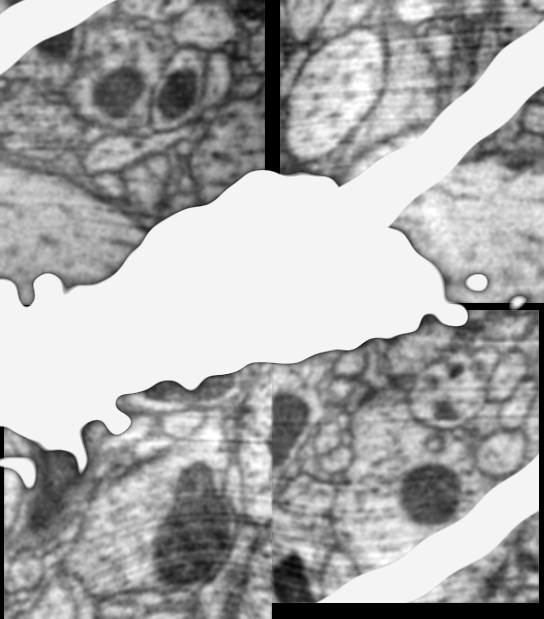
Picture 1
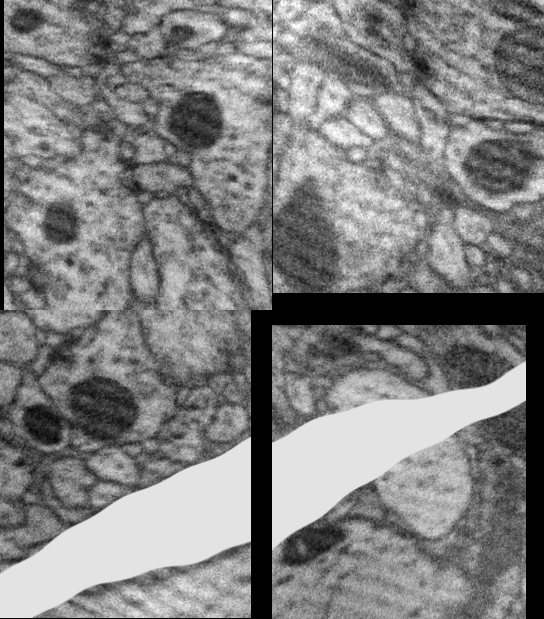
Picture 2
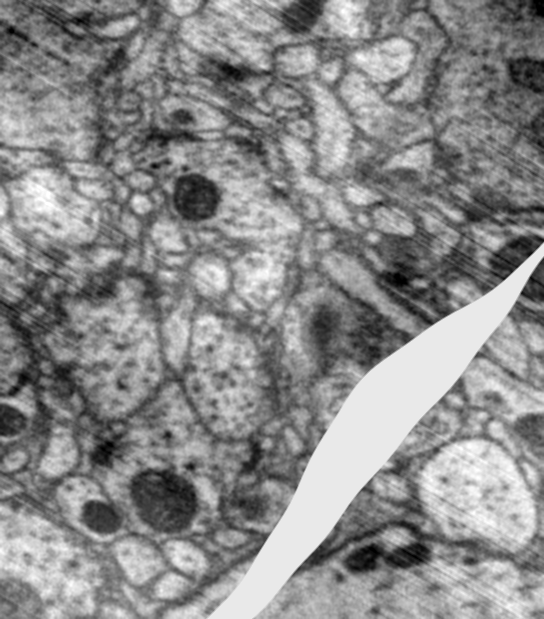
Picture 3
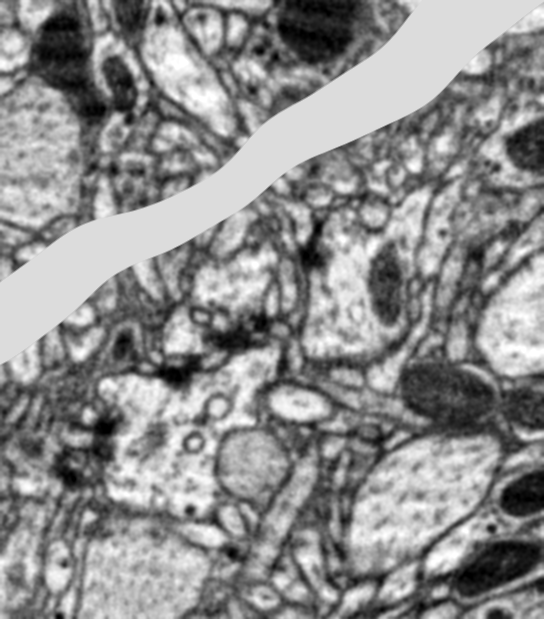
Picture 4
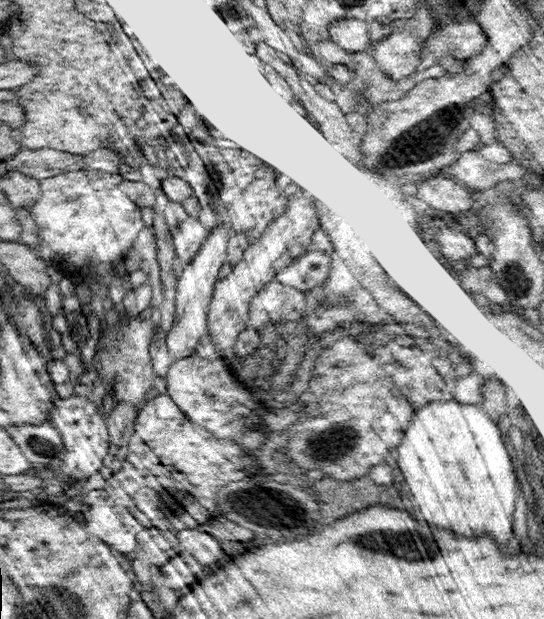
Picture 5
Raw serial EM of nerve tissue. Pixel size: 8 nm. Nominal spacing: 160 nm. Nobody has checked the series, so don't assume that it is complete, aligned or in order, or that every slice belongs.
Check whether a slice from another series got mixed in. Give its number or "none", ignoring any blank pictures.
4

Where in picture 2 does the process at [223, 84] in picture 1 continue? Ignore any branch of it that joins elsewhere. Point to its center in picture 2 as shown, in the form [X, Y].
[0, 385]

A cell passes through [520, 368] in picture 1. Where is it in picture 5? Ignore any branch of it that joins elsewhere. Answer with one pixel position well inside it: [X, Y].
[22, 192]

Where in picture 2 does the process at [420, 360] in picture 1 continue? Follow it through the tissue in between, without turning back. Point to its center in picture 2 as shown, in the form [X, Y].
[68, 87]

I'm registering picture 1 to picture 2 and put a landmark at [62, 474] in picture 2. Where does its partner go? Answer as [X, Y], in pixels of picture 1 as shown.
[151, 161]

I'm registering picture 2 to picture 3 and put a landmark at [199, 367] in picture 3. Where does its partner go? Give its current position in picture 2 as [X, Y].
[169, 266]

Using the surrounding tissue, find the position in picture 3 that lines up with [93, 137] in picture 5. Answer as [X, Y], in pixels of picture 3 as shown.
[57, 135]

